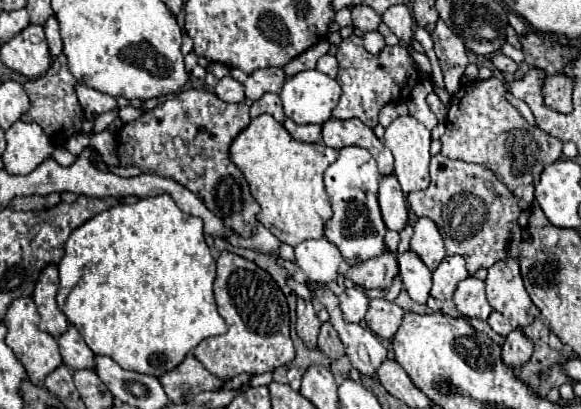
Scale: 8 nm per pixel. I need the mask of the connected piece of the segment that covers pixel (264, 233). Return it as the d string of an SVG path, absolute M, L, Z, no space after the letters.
M259 223L257 227L257 233L253 237L237 237L237 235L231 235L227 239L231 245L235 247L245 247L245 249L255 249L255 251L261 251L261 253L275 253L281 245L281 241L267 229Z

